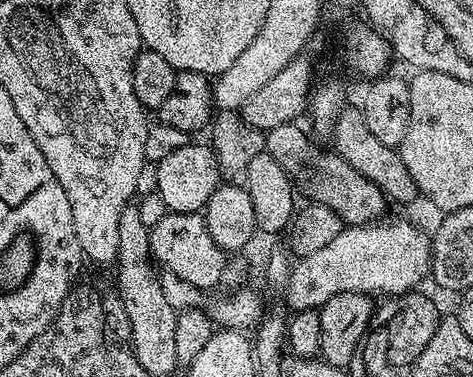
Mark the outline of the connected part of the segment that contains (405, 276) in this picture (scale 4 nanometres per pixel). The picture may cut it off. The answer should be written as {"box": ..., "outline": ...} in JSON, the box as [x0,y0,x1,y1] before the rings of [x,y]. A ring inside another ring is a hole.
{"box":[286,219,431,310],"outline":[[[380,219],[369,225],[352,225],[345,227],[325,247],[313,251],[313,255],[298,258],[290,266],[289,280],[286,282],[288,310],[319,309],[333,295],[341,295],[345,291],[354,293],[387,293],[388,298],[398,297],[401,293],[418,290],[423,280],[428,280],[431,271],[431,237],[419,233],[419,229],[411,221],[387,221]]]}

